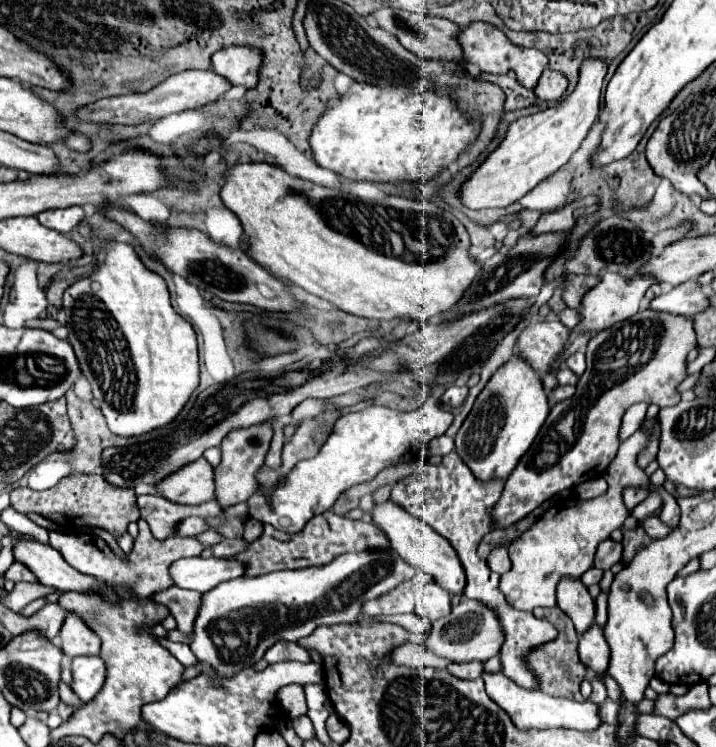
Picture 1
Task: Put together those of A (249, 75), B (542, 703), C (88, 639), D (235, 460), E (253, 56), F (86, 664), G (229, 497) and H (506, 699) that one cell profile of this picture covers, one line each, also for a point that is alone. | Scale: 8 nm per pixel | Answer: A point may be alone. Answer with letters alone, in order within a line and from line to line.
A E
B H
C
D G
F

